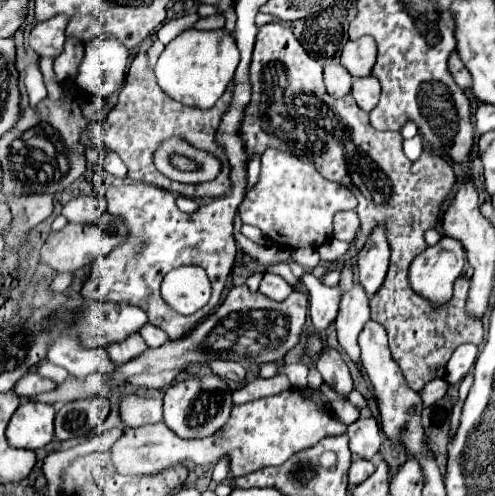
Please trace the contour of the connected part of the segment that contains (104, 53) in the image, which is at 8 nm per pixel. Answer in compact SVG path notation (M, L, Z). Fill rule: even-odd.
M112 35L86 43L84 57L78 67L76 85L90 95L108 99L124 85L128 67L128 49Z

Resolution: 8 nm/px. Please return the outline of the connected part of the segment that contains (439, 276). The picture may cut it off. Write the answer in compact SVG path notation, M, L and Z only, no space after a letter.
M442 237L436 245L422 251L410 265L410 285L418 295L424 295L434 305L446 303L452 297L452 283L464 267L466 251L458 239Z

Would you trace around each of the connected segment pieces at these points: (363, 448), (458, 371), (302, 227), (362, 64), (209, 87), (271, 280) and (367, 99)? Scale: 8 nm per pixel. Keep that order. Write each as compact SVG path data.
M364 415L352 425L348 425L348 437L350 437L350 451L356 459L372 459L382 443L378 421L370 415Z
M472 343L460 345L460 347L452 353L450 361L446 363L446 375L444 375L446 381L448 381L450 385L458 383L458 381L472 369L472 365L476 363L476 357L478 357L478 347L476 347L476 345L472 345Z
M268 149L262 155L260 181L246 193L238 213L242 223L262 229L278 245L316 249L332 239L332 217L340 209L356 209L356 197L350 189L324 179L308 161L300 161L278 149Z
M360 37L356 41L348 41L342 49L340 61L350 71L352 77L370 75L374 63L376 63L376 43L374 43L374 39Z
M224 27L216 31L186 29L172 43L166 45L162 55L158 57L154 73L160 89L172 99L190 107L210 109L232 81L238 61L240 55L232 31L226 31Z
M264 273L258 291L260 291L262 295L266 295L268 299L282 301L282 299L286 299L294 289L292 289L292 287L290 287L282 277L272 275L272 273Z
M366 77L366 79L354 79L352 85L352 97L358 103L360 109L364 111L372 111L378 105L378 97L380 97L380 83L376 77Z

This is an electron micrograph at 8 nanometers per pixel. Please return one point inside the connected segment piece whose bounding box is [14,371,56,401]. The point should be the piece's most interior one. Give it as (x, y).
(32, 384)

